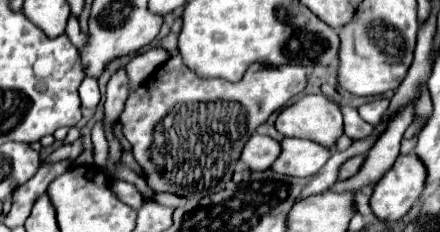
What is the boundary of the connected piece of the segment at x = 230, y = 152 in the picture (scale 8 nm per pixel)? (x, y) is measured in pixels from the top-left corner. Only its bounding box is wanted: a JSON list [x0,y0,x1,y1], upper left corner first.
[120,56,308,194]

